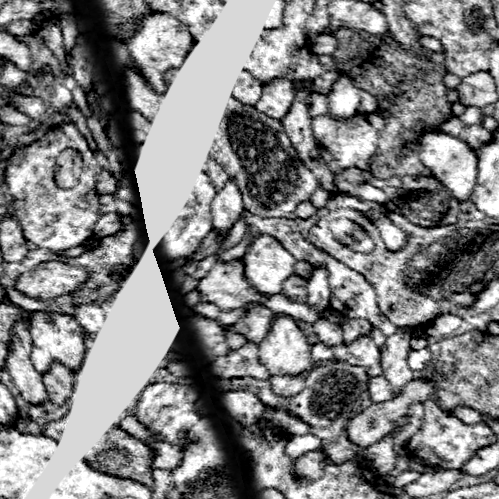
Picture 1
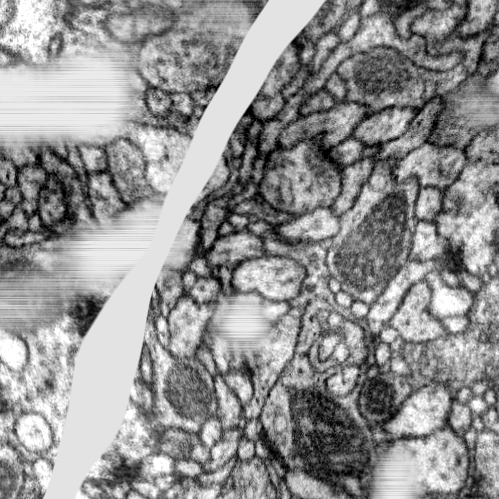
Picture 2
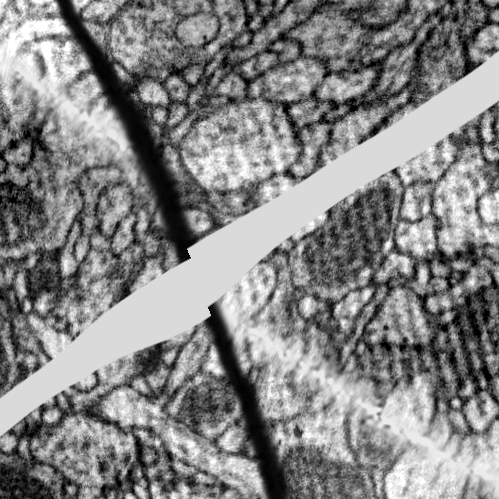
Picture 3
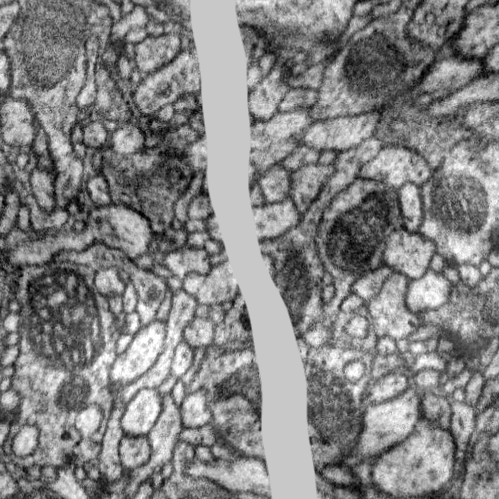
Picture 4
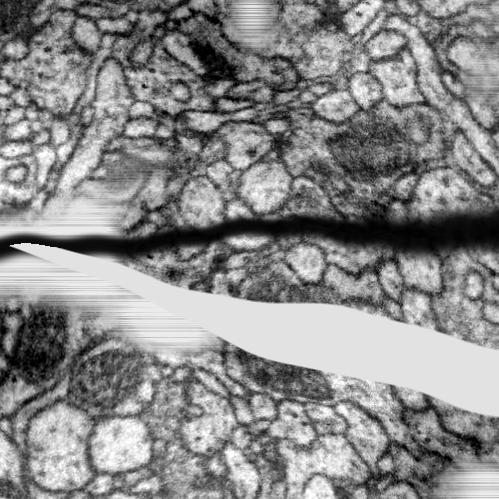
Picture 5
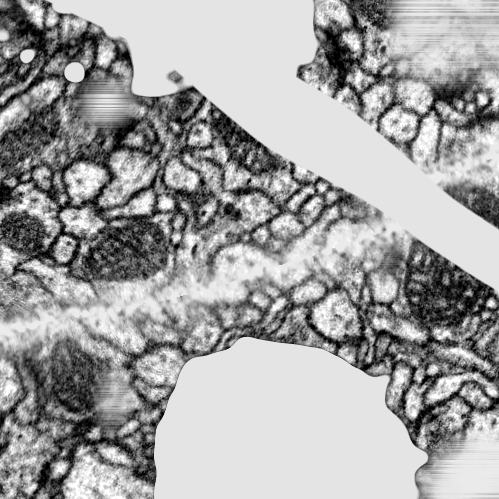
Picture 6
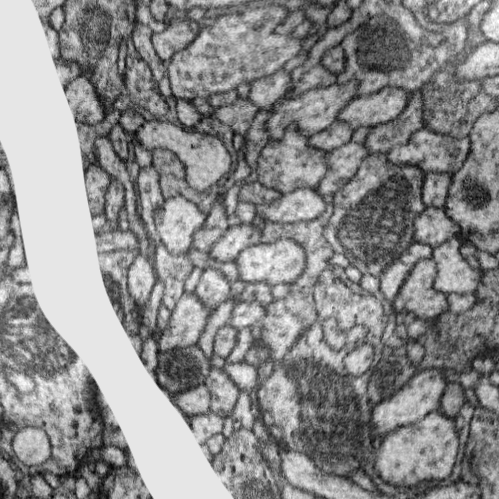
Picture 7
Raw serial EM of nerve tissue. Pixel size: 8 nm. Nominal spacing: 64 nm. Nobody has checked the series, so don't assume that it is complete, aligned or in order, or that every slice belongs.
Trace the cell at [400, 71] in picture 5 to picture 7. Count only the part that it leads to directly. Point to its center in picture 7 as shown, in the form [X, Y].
[82, 102]

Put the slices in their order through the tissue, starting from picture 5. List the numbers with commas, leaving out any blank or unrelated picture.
5, 3, 1, 2, 7, 6, 4

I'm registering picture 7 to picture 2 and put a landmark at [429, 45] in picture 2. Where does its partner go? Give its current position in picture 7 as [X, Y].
[424, 18]

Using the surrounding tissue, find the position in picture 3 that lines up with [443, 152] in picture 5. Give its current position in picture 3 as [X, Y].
[97, 31]

